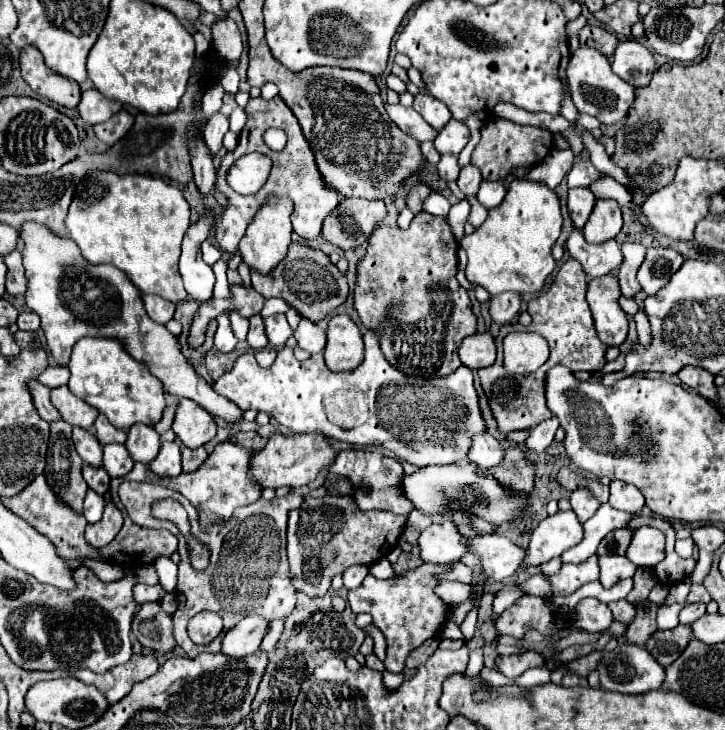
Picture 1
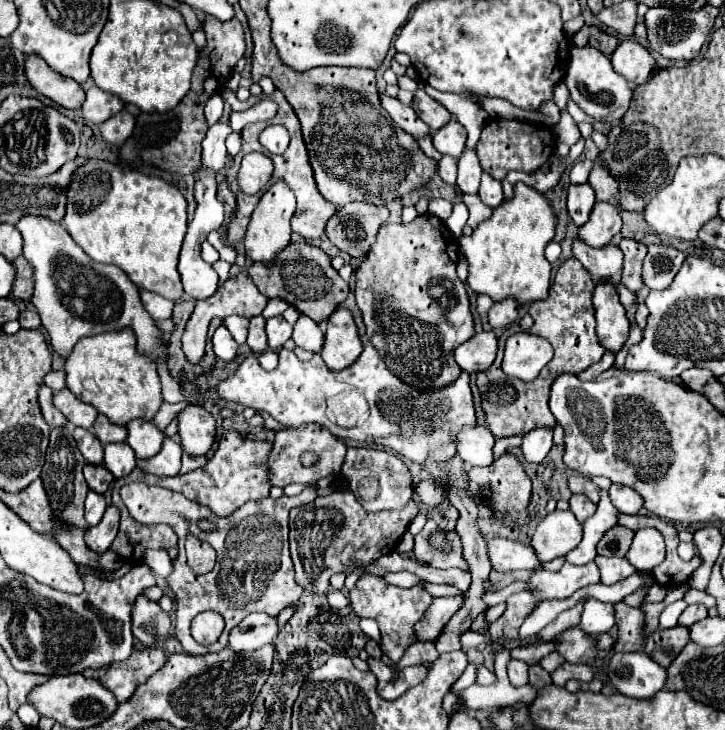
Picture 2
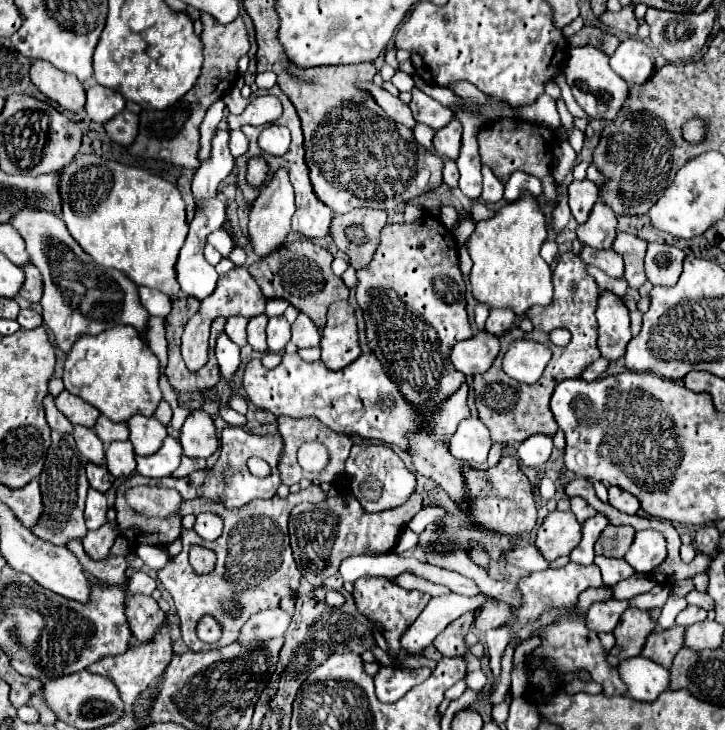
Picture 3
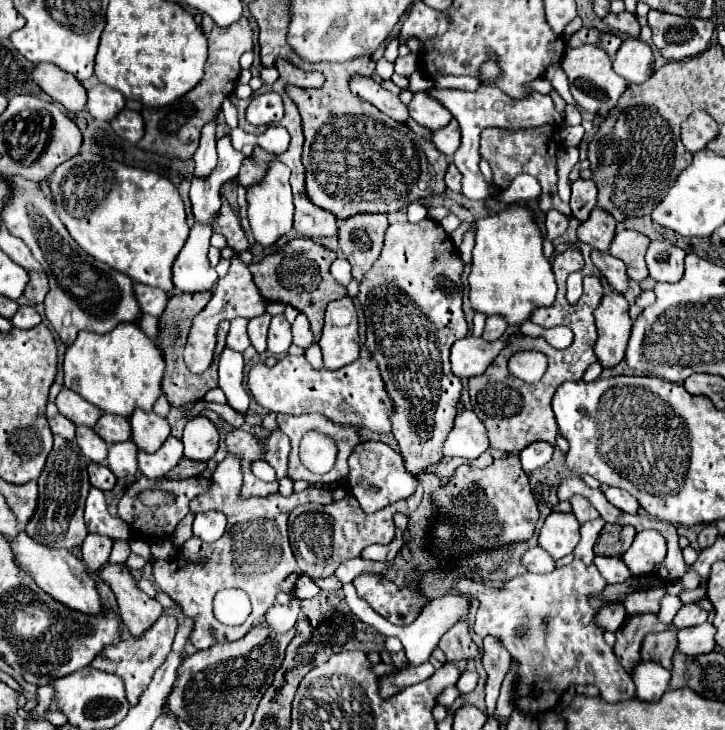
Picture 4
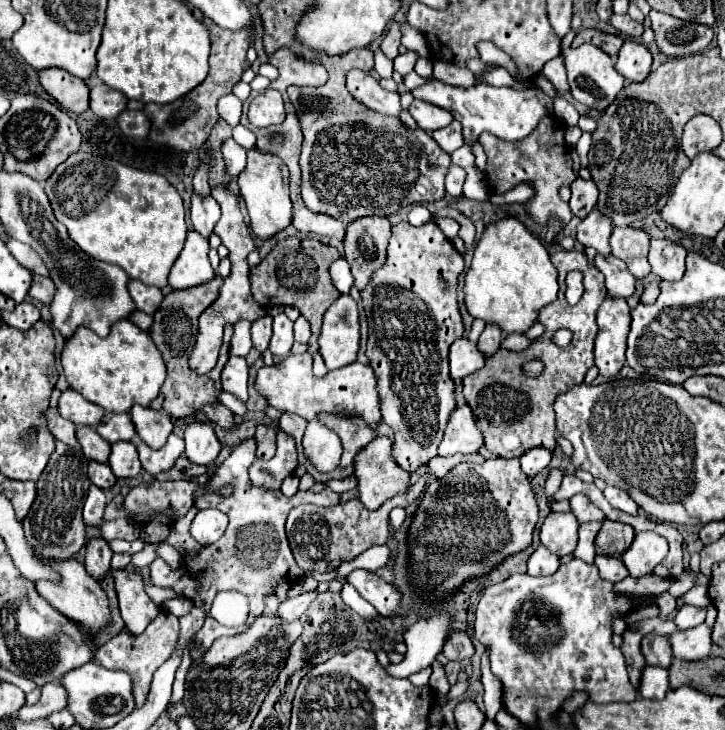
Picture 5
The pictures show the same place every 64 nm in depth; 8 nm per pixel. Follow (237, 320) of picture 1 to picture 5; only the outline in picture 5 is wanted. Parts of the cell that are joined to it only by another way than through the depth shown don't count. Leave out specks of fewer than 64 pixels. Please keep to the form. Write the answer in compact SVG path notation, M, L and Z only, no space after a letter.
M240 320L238 324L234 324L234 334L232 334L232 340L230 340L230 352L234 356L246 356L250 348L252 348L250 322L248 320Z

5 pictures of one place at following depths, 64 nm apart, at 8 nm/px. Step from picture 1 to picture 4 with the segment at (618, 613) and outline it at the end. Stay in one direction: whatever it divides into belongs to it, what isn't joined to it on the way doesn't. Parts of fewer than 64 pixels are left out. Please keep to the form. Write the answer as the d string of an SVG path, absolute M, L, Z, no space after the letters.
M632 614L626 618L624 626L618 628L614 654L624 670L632 670L636 662L640 662L640 646L646 634L650 632L662 632L668 626L662 624L656 614Z

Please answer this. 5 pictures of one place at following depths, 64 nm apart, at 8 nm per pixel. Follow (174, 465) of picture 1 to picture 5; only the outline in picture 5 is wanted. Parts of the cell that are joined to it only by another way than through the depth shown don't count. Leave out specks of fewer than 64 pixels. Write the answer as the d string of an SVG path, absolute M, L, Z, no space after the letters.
M170 434L168 442L160 450L150 450L148 446L144 446L144 442L138 442L138 454L140 454L142 468L152 476L170 470L182 452L184 452L184 440L178 438L176 434Z

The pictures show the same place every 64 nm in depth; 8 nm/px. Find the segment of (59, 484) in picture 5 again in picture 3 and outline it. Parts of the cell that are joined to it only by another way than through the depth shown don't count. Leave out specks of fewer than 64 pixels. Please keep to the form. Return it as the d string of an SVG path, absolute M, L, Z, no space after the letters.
M52 432L52 444L46 454L46 464L40 474L40 490L44 498L44 514L38 522L38 526L32 528L32 532L56 546L66 546L72 538L84 538L86 524L84 524L84 500L88 490L88 480L84 474L84 466L88 460L78 452L76 442L72 434L60 434Z

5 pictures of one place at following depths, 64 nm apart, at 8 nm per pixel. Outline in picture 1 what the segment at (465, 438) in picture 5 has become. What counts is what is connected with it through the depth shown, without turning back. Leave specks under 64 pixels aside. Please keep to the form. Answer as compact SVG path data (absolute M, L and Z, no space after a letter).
M478 434L472 442L472 450L468 460L476 462L482 470L494 468L504 460L506 448L492 434Z

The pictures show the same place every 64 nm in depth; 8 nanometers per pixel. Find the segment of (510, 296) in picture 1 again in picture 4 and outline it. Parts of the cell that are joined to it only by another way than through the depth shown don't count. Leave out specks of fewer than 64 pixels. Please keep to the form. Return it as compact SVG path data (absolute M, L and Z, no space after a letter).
M488 316L486 318L486 328L484 328L484 338L486 340L498 340L504 336L504 332L508 330L508 322L502 316Z

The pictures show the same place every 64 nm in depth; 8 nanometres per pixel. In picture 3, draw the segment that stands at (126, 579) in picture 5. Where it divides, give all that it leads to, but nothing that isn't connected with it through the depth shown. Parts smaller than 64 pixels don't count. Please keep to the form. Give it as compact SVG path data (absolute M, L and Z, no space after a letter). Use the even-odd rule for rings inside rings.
M70 540L66 544L66 548L80 560L82 568L86 572L90 572L92 576L96 576L98 580L106 582L106 584L124 584L126 582L126 556L106 556L104 560L92 560L86 550L82 550L82 542L80 540ZM134 594L132 598L128 598L126 616L132 634L140 642L150 642L150 638L154 638L158 630L166 624L166 614L160 610L156 600L144 594Z

